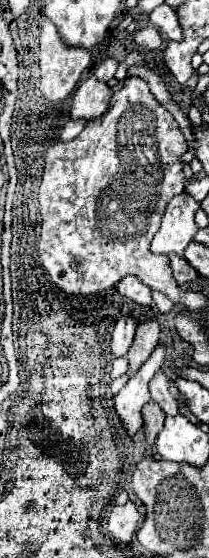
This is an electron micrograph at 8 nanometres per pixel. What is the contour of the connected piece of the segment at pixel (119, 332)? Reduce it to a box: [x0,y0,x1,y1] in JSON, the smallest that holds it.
[111,316,137,358]

